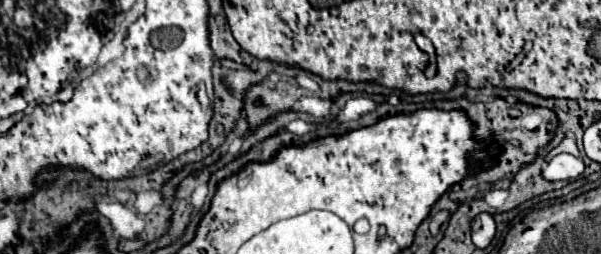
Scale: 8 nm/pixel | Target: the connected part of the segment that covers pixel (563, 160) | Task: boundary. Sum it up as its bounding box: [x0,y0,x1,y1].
[543,153,583,181]

